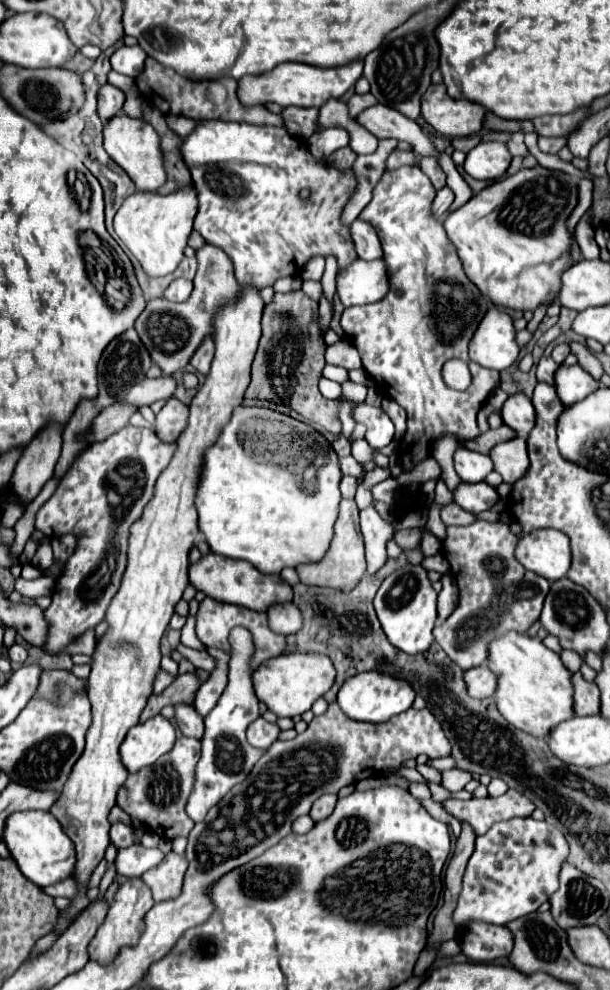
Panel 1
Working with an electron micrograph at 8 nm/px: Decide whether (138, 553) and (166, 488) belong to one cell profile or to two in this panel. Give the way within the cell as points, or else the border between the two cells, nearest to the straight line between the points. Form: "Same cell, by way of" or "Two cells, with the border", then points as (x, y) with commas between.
Same cell, by way of (144, 529)

